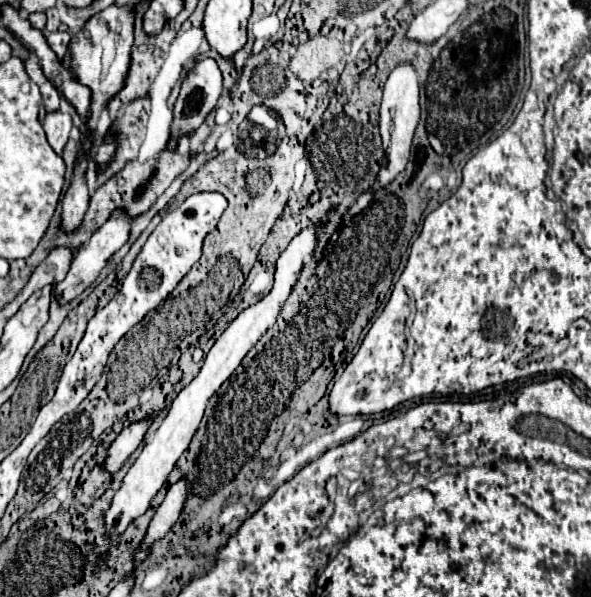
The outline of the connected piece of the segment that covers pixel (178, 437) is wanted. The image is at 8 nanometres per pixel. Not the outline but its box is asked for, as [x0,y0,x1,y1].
[106,222,324,534]

